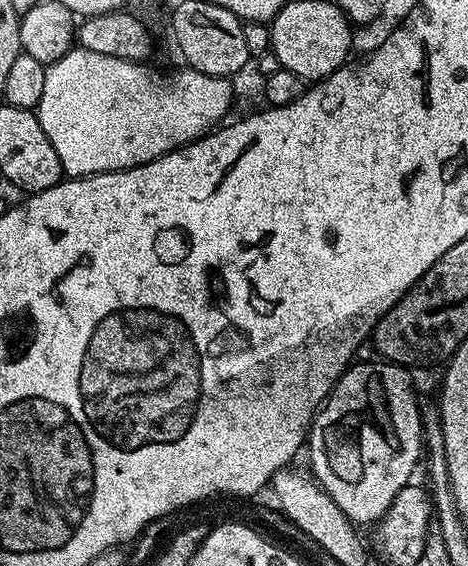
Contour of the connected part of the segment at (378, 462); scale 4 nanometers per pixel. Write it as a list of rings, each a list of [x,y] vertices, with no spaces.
[[[361,360],[355,361],[351,366],[346,369],[342,374],[341,380],[339,380],[334,389],[330,391],[330,394],[327,396],[326,401],[323,402],[321,410],[318,411],[314,416],[314,425],[310,428],[310,433],[308,435],[308,451],[310,450],[310,466],[309,469],[312,471],[315,480],[318,481],[318,485],[322,487],[323,490],[328,492],[328,496],[332,496],[332,500],[336,500],[336,504],[340,508],[340,512],[344,512],[344,516],[348,516],[348,520],[354,523],[355,526],[359,528],[365,528],[365,526],[373,527],[375,524],[381,522],[382,517],[386,515],[388,512],[388,508],[392,504],[392,500],[396,500],[396,496],[400,492],[400,488],[404,488],[405,486],[411,485],[412,479],[410,478],[414,474],[414,469],[417,468],[418,462],[420,466],[420,459],[424,454],[424,443],[422,440],[422,412],[420,409],[420,401],[418,402],[418,398],[414,395],[414,382],[410,379],[411,371],[407,369],[405,366],[396,366],[393,362],[388,362],[385,360],[377,360],[378,362],[361,362]]]

